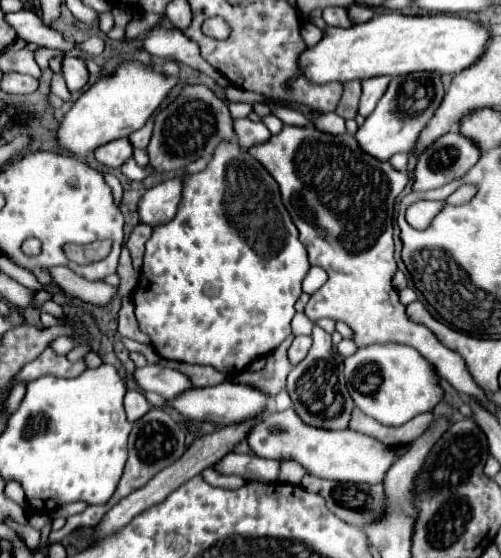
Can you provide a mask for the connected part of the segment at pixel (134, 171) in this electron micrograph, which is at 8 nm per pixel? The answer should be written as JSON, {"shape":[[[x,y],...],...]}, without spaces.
{"shape":[[[131,157],[131,159],[121,167],[121,171],[123,171],[123,175],[127,175],[131,181],[143,181],[147,175],[151,175],[151,173],[153,173],[153,169],[151,169],[151,167],[141,169],[141,167],[135,163],[135,159],[133,159],[133,157]]]}

